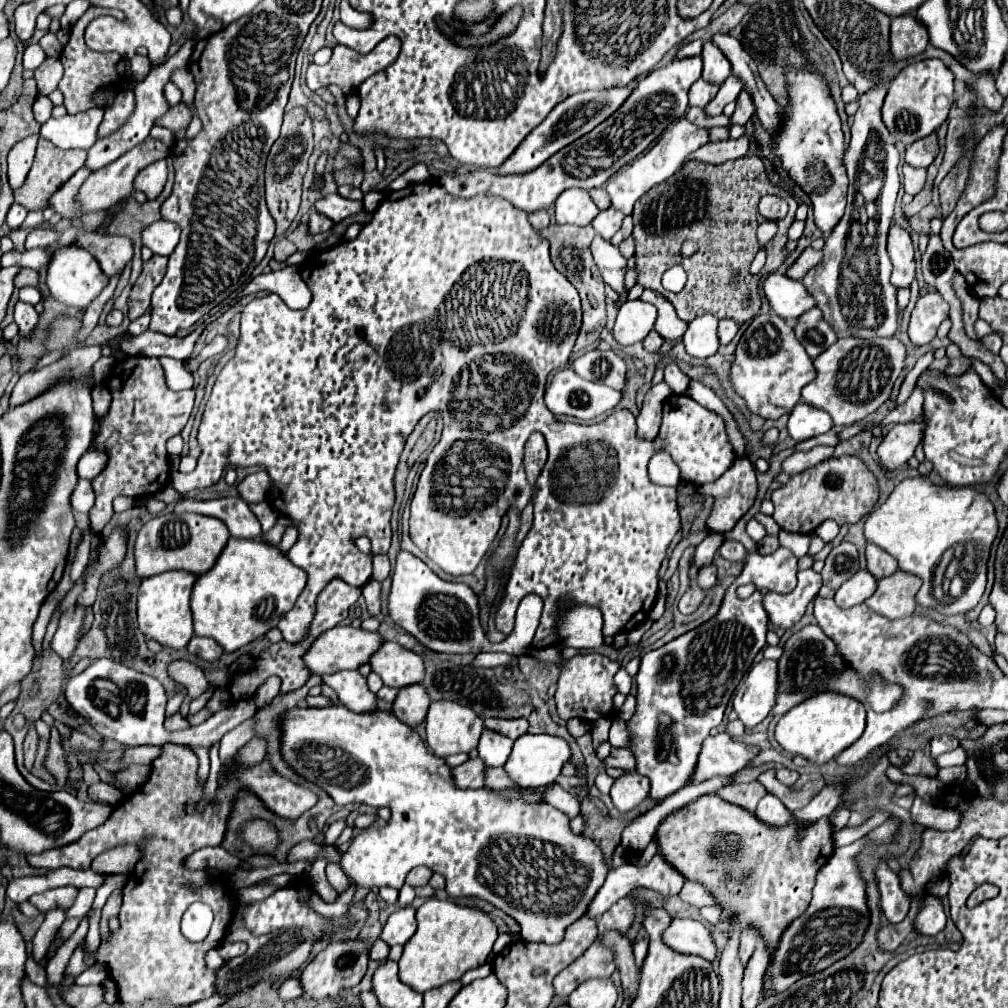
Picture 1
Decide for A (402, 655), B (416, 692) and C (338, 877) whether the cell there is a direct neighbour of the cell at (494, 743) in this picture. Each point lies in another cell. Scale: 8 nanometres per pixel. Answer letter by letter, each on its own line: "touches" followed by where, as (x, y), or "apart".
A: apart
B: apart
C: apart

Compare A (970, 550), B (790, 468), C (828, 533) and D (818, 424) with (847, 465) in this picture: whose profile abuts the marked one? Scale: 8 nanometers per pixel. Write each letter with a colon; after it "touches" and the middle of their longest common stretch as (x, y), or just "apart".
A: touches (870, 511)
B: touches (811, 466)
C: touches (825, 520)
D: apart

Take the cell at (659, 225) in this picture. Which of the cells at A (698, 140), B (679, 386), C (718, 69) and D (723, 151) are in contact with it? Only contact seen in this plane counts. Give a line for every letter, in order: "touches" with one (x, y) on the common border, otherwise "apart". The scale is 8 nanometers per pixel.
A: touches (657, 184)
B: apart
C: apart
D: touches (716, 163)

